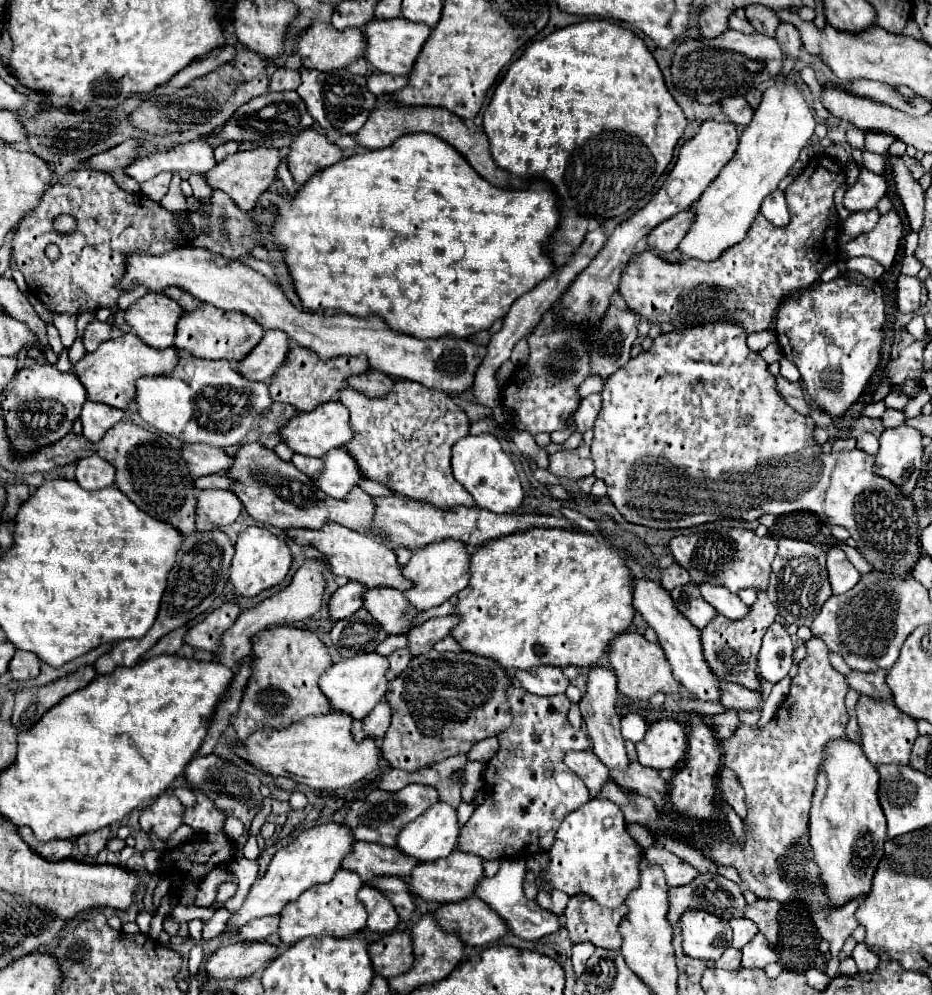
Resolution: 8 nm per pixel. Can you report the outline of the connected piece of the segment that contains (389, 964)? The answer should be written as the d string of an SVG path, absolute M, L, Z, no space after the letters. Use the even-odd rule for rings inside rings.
M392 931L370 945L374 973L382 977L398 977L414 967L412 935L408 931Z

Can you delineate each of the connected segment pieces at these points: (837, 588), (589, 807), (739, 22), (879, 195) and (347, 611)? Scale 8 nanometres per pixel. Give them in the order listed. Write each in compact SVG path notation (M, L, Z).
M832 547L828 551L826 567L828 567L828 577L834 595L842 595L850 591L860 581L860 571L846 559L844 551L838 547Z
M590 799L578 811L566 815L548 855L550 865L542 877L568 895L584 893L614 909L638 885L638 847L626 831L622 809L610 799Z
M736 9L736 11L730 15L730 29L742 31L742 33L754 33L752 23L750 23L750 21L746 19L746 15L744 15L744 9Z
M864 169L864 171L860 171L858 181L846 191L844 207L852 213L872 211L878 207L880 199L884 199L884 197L888 197L886 179Z
M348 581L344 587L340 587L330 599L330 617L338 621L338 619L346 619L348 615L354 615L354 611L362 607L362 591L366 591L362 583Z

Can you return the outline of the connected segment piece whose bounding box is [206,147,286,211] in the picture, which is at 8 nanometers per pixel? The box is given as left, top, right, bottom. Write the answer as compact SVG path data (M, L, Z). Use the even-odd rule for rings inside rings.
M258 147L258 149L250 149L250 151L238 151L234 155L228 155L222 163L218 163L206 175L206 179L212 189L220 189L220 191L228 193L242 211L250 211L250 209L254 209L258 197L274 183L278 167L282 163L286 163L286 159L282 157L280 149L276 149L276 147Z

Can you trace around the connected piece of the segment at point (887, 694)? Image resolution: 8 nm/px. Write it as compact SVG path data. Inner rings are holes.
M852 671L848 677L850 689L856 689L860 695L872 697L872 699L894 699L892 691L886 685L886 671L874 671L874 673L862 673Z

